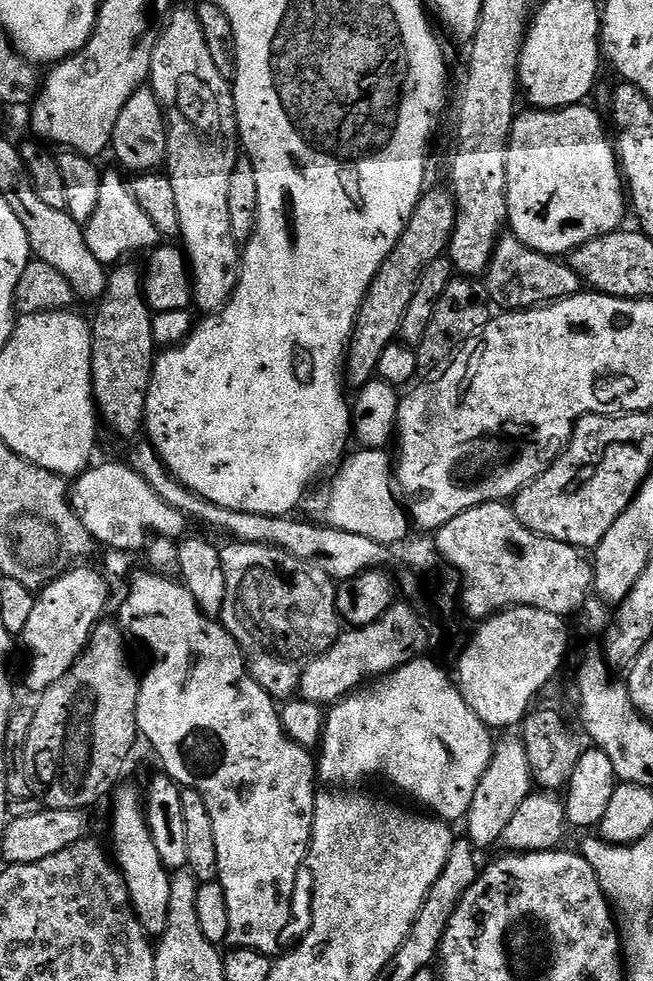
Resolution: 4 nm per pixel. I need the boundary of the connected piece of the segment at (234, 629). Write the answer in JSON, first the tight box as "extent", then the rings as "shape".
{"extent":[219,542,342,698],"shape":[[[228,542],[228,545],[223,545],[223,547],[220,548],[220,558],[222,570],[226,576],[224,605],[219,615],[224,631],[232,637],[235,647],[238,649],[239,655],[242,657],[247,667],[248,675],[254,677],[258,682],[258,686],[265,688],[273,698],[281,698],[280,696],[284,696],[283,698],[291,697],[299,687],[300,676],[304,672],[304,665],[307,664],[313,656],[329,648],[342,631],[342,621],[336,612],[337,581],[327,576],[317,564],[311,564],[302,558],[294,558],[294,554],[290,554],[284,548],[276,548],[272,544],[242,544],[239,542]]]}

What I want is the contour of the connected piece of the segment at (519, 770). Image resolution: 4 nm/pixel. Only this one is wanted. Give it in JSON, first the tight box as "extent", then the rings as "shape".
{"extent":[466,734,534,850],"shape":[[[512,734],[505,736],[508,736],[505,740],[495,741],[488,769],[486,774],[482,774],[482,782],[478,782],[478,790],[474,790],[474,802],[470,802],[470,810],[466,817],[466,825],[468,824],[466,838],[476,850],[488,848],[491,844],[499,845],[502,830],[506,830],[510,817],[534,791],[530,762],[526,758],[523,739],[516,737],[515,740]]]}

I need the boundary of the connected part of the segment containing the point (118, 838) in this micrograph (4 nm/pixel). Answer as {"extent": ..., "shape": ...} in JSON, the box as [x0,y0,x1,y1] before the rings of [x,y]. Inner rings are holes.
{"extent":[112,787,172,938],"shape":[[[121,787],[115,793],[116,805],[112,808],[112,848],[114,863],[120,870],[128,887],[128,897],[132,899],[140,925],[149,937],[159,938],[166,930],[166,918],[170,914],[170,882],[172,876],[165,868],[158,850],[154,847],[154,838],[146,826],[144,806],[139,791]],[[120,792],[120,793],[119,793]],[[116,851],[116,856],[115,852]]]}

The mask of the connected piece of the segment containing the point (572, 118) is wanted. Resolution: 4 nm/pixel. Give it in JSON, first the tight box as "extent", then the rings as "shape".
{"extent":[506,103,626,258],"shape":[[[587,103],[572,104],[569,108],[549,108],[547,110],[521,111],[512,124],[512,133],[508,139],[508,153],[506,154],[506,182],[508,183],[508,224],[511,235],[516,236],[526,246],[544,252],[548,256],[557,258],[573,252],[588,240],[603,236],[605,232],[615,232],[624,220],[624,204],[626,208],[626,181],[618,159],[618,152],[610,139],[610,132],[604,129],[600,116],[594,109],[588,108]]]}

